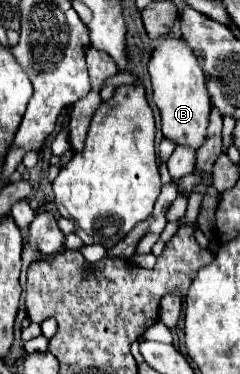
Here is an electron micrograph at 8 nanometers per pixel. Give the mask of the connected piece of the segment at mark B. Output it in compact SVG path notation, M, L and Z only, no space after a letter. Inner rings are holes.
M164 36L152 58L148 62L148 72L152 78L154 102L162 114L162 132L166 138L176 144L188 144L192 148L200 148L206 138L208 114L210 114L210 96L206 90L206 76L200 60L188 46L182 36Z

